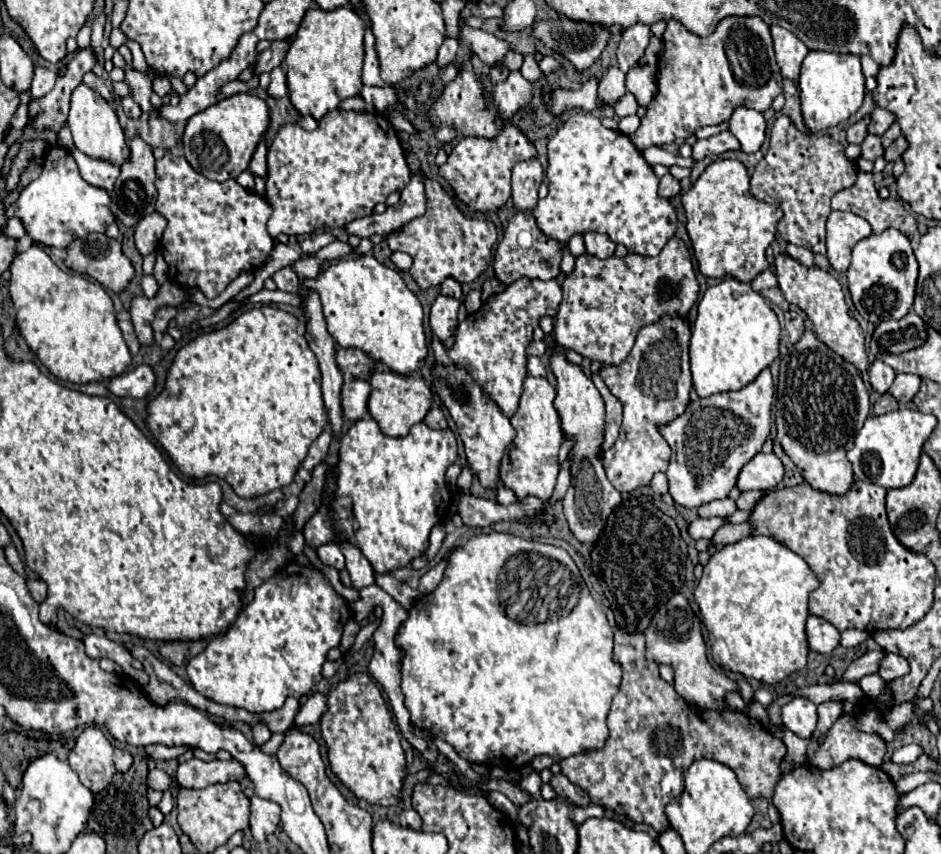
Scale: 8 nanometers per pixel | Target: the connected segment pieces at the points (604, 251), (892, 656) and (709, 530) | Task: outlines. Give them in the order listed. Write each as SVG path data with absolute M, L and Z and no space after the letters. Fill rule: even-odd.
M586 231L584 241L586 241L586 251L590 255L596 255L600 259L606 259L606 257L614 255L616 243L612 239L608 239L608 235L600 235L596 231Z
M886 653L880 661L880 667L878 667L878 675L884 679L884 681L892 681L892 679L898 679L902 675L908 673L908 661L902 657L902 655L896 655L896 653Z
M710 517L710 519L694 519L692 523L688 523L688 535L692 539L710 539L714 535L714 531L724 525L726 521L722 517Z

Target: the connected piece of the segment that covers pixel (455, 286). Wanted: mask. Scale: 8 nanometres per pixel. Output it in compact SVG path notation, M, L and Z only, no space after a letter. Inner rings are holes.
M446 279L440 287L442 287L442 295L454 297L454 299L462 299L462 289L460 289L460 283L458 283L458 281Z

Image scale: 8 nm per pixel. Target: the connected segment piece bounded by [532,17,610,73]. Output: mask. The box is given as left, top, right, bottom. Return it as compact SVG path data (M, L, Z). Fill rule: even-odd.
M566 17L534 23L532 29L536 39L540 39L548 49L554 49L570 59L580 73L600 57L610 39L610 29L602 25L572 21Z

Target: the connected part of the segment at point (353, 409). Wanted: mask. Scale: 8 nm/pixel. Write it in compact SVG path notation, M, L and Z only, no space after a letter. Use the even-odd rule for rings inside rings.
M346 379L342 385L342 413L346 419L356 421L368 411L370 383L362 379Z

